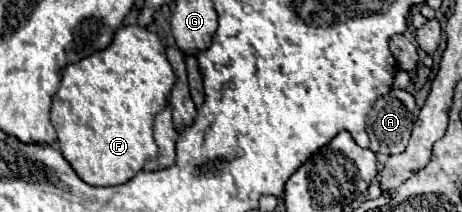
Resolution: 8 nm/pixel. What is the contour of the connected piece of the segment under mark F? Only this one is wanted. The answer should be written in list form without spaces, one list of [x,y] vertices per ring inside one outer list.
[[[141,25],[121,27],[107,49],[73,63],[63,71],[61,85],[51,105],[51,123],[57,131],[63,157],[85,183],[97,187],[127,183],[143,169],[145,161],[159,155],[159,147],[153,139],[153,121],[167,107],[167,97],[175,81],[177,75],[167,61],[159,35]]]

